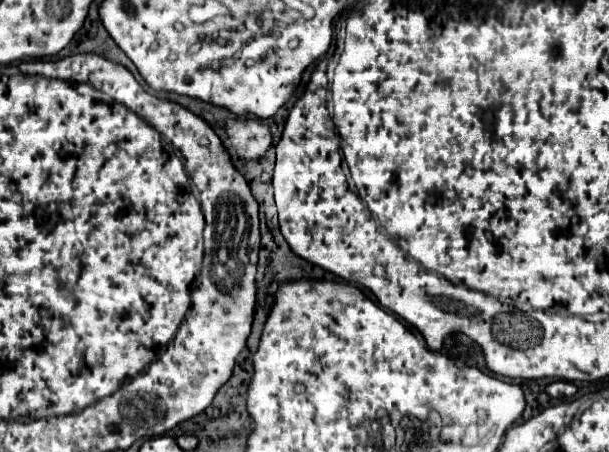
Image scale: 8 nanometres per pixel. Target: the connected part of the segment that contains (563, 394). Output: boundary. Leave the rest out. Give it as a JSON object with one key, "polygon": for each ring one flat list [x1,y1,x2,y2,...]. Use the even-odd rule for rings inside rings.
{"polygon":[[555,380,545,390,551,398,573,398,577,394,577,386,567,380]]}

